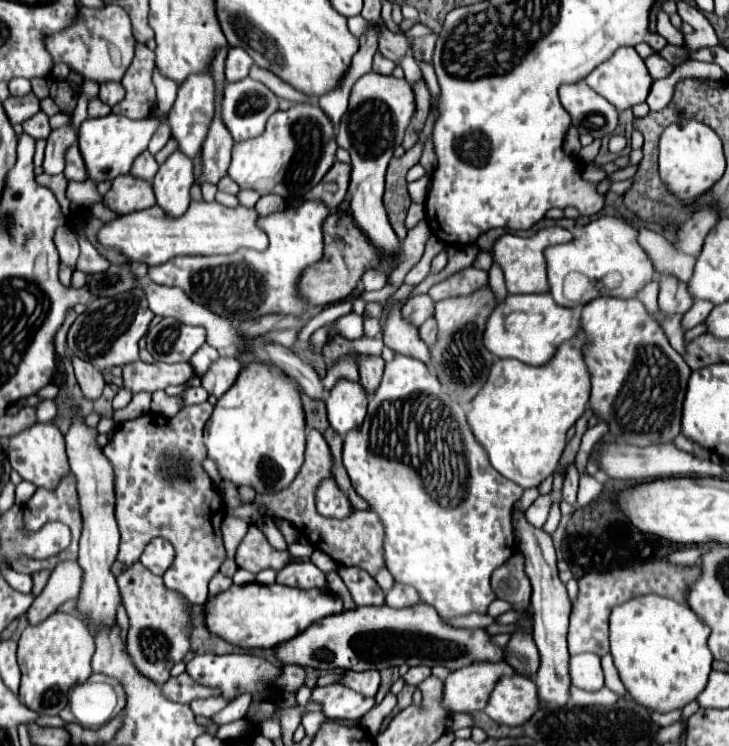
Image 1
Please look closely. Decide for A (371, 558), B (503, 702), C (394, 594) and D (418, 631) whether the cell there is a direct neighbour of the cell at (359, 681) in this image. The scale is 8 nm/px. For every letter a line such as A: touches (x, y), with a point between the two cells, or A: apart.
A: apart
B: apart
C: apart
D: touches (362, 670)

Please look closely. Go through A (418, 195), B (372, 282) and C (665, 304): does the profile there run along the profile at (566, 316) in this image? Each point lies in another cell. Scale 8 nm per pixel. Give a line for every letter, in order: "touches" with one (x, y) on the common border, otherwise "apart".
A: apart
B: apart
C: apart

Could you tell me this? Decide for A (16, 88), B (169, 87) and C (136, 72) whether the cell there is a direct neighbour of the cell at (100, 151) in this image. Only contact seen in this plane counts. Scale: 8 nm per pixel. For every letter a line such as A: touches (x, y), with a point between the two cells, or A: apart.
A: apart
B: touches (159, 119)
C: touches (129, 117)

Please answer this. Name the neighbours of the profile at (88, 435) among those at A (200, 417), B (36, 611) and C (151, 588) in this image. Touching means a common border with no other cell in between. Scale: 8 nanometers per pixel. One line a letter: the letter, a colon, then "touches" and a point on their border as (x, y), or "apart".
A: touches (114, 500)
B: touches (81, 577)
C: touches (118, 589)

